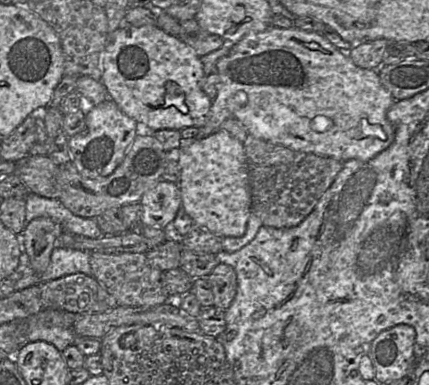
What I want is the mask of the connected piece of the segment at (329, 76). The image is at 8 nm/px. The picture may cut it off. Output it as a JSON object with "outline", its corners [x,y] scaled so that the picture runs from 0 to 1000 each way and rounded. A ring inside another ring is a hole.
{"outline":[[[629,68],[611,83],[585,83],[569,94],[552,112],[543,114],[536,135],[508,156],[503,166],[503,190],[510,195],[506,244],[494,260],[487,306],[473,330],[462,332],[464,340],[455,361],[476,358],[508,340],[517,317],[534,306],[548,306],[559,314],[576,335],[578,345],[594,358],[620,364],[636,374],[657,377],[685,392],[720,395],[765,405],[797,423],[818,413],[832,413],[841,418],[862,416],[907,382],[916,369],[921,351],[918,327],[900,301],[904,283],[918,268],[921,257],[888,216],[879,182],[881,179],[851,179],[830,171],[811,140],[781,122],[760,99],[755,99],[751,88],[739,83],[716,83],[683,68],[674,75]],[[841,309],[853,309],[860,322],[883,330],[888,338],[897,335],[902,356],[897,361],[886,361],[844,353],[837,338],[837,314]]]}

